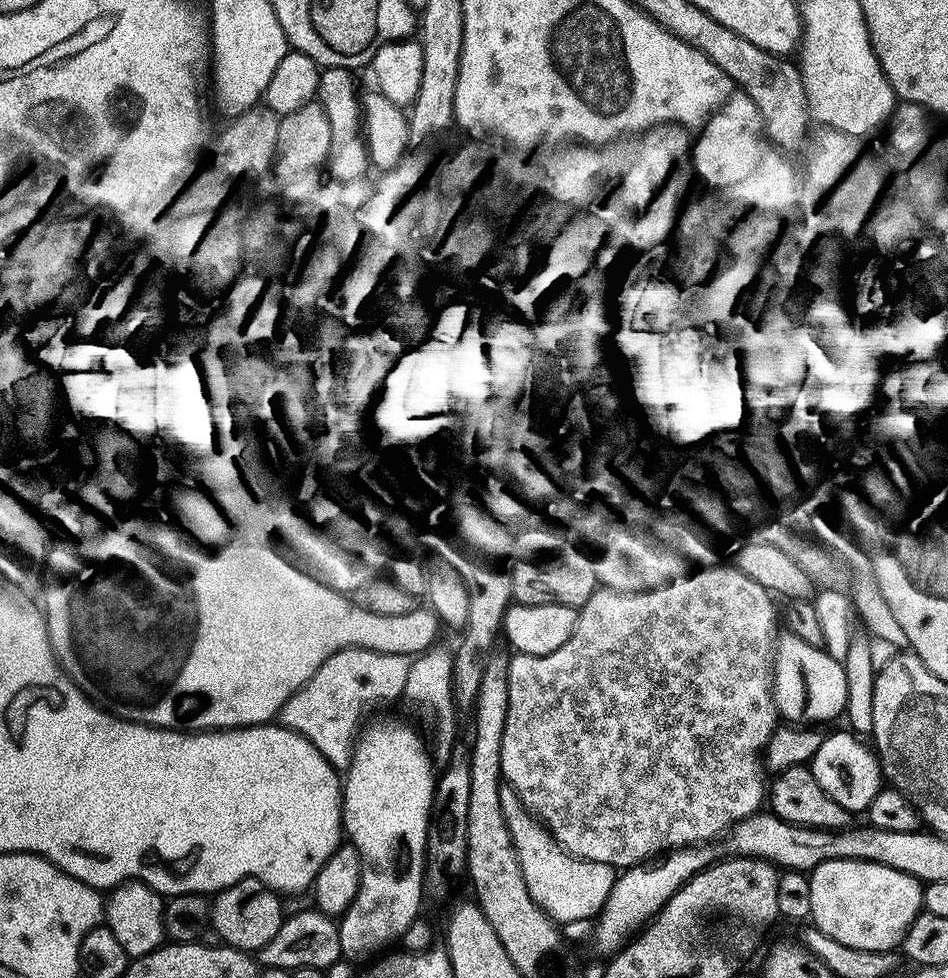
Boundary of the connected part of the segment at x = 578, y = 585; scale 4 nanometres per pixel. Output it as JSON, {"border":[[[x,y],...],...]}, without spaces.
{"border":[[[571,548],[555,554],[544,554],[539,558],[517,559],[510,568],[513,601],[530,606],[570,606],[579,610],[590,598],[590,594],[596,592],[598,585],[591,555],[587,551],[579,552]]]}

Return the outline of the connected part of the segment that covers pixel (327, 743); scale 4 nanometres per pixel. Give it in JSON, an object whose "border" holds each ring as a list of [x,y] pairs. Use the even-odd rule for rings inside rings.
{"border":[[[348,647],[336,651],[330,658],[326,658],[303,687],[283,704],[279,721],[283,727],[302,733],[334,768],[345,769],[351,763],[352,749],[361,727],[362,714],[376,704],[396,698],[398,700],[403,695],[411,661],[411,657],[406,655],[382,654],[380,651],[362,647]]]}

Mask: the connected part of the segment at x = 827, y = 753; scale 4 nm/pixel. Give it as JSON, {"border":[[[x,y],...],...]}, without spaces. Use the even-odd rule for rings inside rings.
{"border":[[[851,731],[825,735],[824,741],[813,754],[810,767],[818,785],[837,804],[851,814],[863,813],[882,787],[880,761],[873,749],[864,745],[865,741]]]}

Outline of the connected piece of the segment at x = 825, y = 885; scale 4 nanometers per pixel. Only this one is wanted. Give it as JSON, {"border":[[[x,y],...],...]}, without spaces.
{"border":[[[827,860],[812,869],[808,882],[811,923],[842,942],[842,946],[854,946],[854,950],[899,949],[906,930],[924,907],[921,881],[902,870],[869,860]]]}

